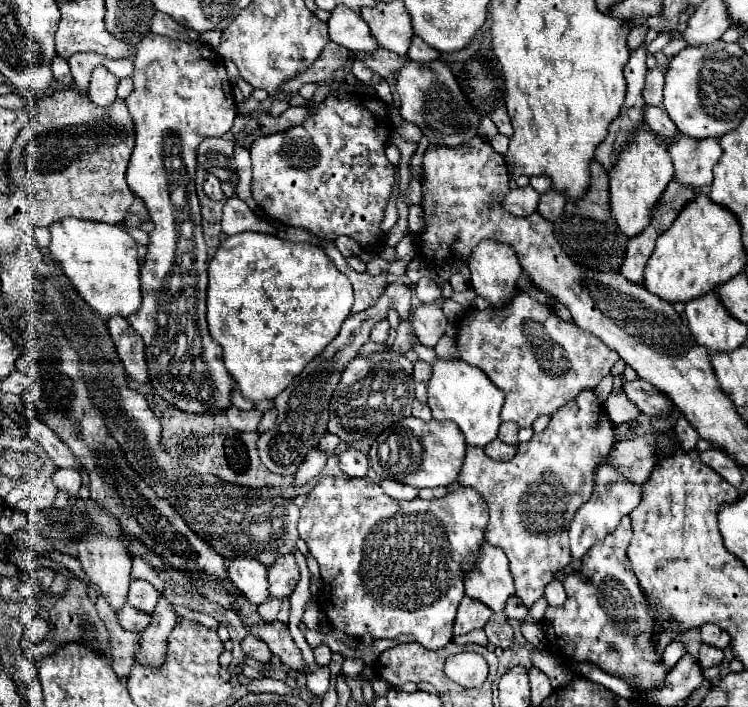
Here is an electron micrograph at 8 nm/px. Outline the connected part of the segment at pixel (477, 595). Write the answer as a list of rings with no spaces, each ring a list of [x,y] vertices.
[[[488,542],[480,546],[474,568],[470,568],[470,572],[466,570],[464,588],[468,598],[482,600],[490,610],[502,612],[506,600],[514,594],[512,574],[502,548],[494,548]]]

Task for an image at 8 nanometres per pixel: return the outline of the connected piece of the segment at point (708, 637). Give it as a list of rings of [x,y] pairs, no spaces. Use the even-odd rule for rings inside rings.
[[[706,624],[706,626],[700,628],[700,632],[702,632],[702,644],[708,644],[708,646],[714,646],[714,648],[720,648],[720,650],[724,650],[730,644],[728,642],[730,636],[726,632],[722,632],[718,626]]]

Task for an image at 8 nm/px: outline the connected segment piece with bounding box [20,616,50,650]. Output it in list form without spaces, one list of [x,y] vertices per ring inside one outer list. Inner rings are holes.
[[[36,616],[26,628],[24,628],[24,636],[22,636],[22,650],[28,650],[32,644],[38,644],[38,642],[42,642],[44,638],[46,638],[46,634],[48,634],[48,622],[44,620],[44,618],[40,618],[40,616]]]

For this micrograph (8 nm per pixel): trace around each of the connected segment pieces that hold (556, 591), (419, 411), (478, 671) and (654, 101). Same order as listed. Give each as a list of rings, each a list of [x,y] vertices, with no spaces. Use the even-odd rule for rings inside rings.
[[[552,580],[552,582],[546,586],[546,590],[544,590],[544,598],[546,598],[548,606],[552,606],[552,608],[562,606],[564,600],[566,600],[566,592],[564,592],[562,582],[560,582],[560,580]]]
[[[414,402],[412,404],[412,416],[414,418],[420,418],[420,420],[424,420],[424,422],[428,422],[430,418],[432,418],[432,412],[430,412],[430,408],[428,408],[428,404],[422,404],[422,402]]]
[[[462,652],[447,658],[444,672],[462,686],[480,686],[488,676],[488,664],[475,652]]]
[[[661,66],[647,71],[643,90],[643,98],[647,105],[663,105],[665,72]]]

